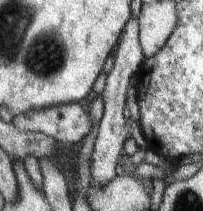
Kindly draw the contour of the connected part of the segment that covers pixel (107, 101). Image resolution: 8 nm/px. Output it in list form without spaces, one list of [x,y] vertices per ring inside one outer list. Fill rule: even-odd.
[[[139,17],[137,19],[131,18],[129,23],[127,23],[116,48],[113,67],[107,75],[106,85],[101,93],[103,117],[98,125],[99,131],[94,143],[91,165],[91,177],[93,177],[93,182],[97,182],[98,184],[106,184],[117,176],[117,163],[121,162],[126,141],[133,133],[142,133],[140,124],[134,118],[128,119],[125,113],[127,91],[132,86],[131,77],[135,77],[142,63],[146,60],[146,55],[140,42],[140,23],[138,19]]]

